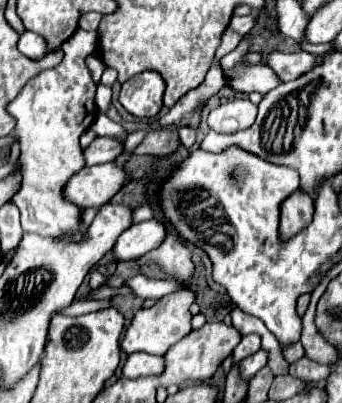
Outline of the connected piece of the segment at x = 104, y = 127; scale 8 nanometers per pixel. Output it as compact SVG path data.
M98 113L98 117L96 117L96 121L92 123L92 129L98 133L98 135L122 135L124 133L124 129L118 125L118 123L114 123L114 121L110 121L104 113Z

